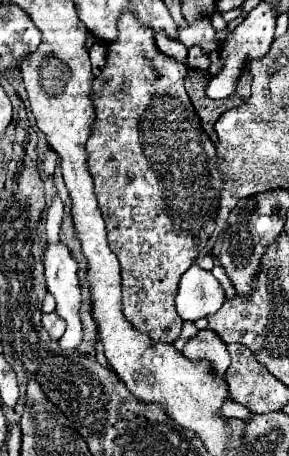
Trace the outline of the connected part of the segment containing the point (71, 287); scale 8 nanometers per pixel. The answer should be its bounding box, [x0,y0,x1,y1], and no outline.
[44,243,82,351]

